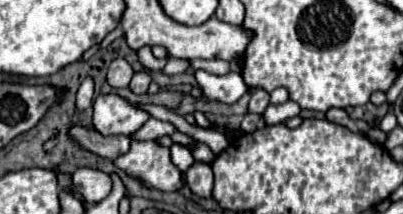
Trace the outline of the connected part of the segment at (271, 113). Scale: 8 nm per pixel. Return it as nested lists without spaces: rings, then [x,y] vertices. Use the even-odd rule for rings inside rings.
[[[286,101],[282,105],[268,105],[268,109],[264,111],[264,121],[266,125],[282,125],[288,119],[296,117],[300,113],[300,105],[294,101]]]

